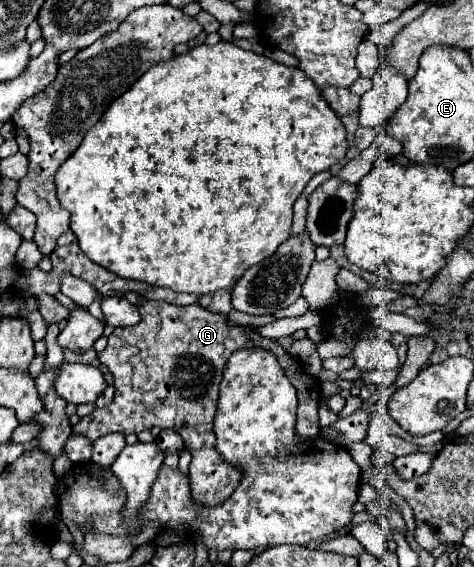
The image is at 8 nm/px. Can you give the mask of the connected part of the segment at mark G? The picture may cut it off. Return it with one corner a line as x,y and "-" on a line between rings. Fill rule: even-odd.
143,300
139,304
139,312
143,320
137,326
115,328
109,336
107,348
99,354
99,362
109,368
115,384
115,398
109,406
101,410
93,410
89,416
81,418
73,432
83,434
91,440
97,440
105,434
139,434
157,426
155,406
165,400
173,400
177,406
175,418
171,422
163,422
163,428
175,428
175,432
183,438
185,448
191,452
191,498
201,506
219,506
241,482
241,470
233,464
227,464
221,454
215,450
215,432
213,418
217,410
219,398
219,382
223,378
223,368
229,356
235,350
243,348
263,348
273,350
277,356
285,376
297,388
299,408
297,408
297,424
295,430
303,438
315,438
319,434
319,402
321,388
319,382
313,380
303,364
295,362
275,340
261,338
243,326
231,326
227,316
213,314
199,304
191,306
173,306
161,300

